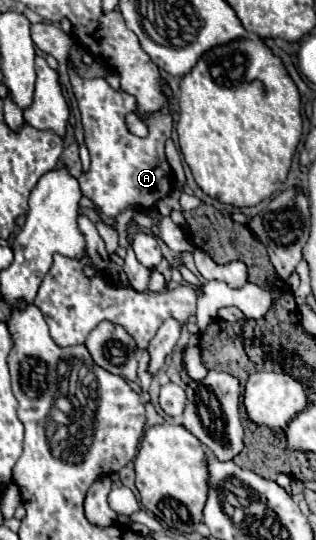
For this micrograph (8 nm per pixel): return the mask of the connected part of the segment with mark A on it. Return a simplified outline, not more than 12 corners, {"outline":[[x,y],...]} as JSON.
{"outline":[[68,74],[90,172],[78,178],[110,218],[170,194],[170,112],[132,136],[130,94]]}

